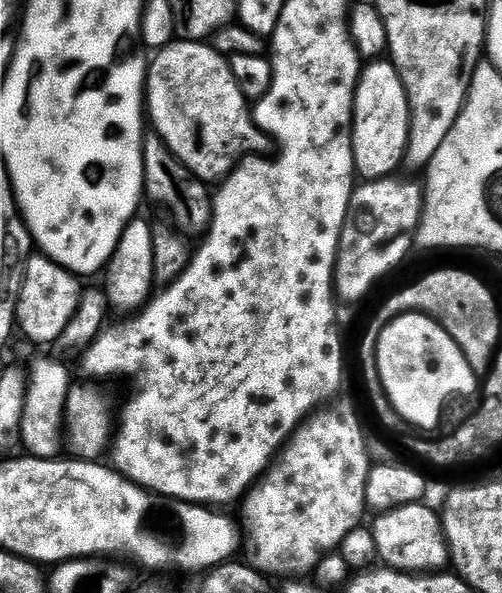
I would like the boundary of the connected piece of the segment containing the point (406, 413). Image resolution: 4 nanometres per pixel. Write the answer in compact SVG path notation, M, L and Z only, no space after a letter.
M403 313L393 321L389 322L387 328L379 335L377 340L377 370L381 376L381 388L384 396L389 398L395 411L401 416L402 422L414 425L417 429L433 429L441 421L441 412L445 404L452 397L469 397L478 392L478 374L471 371L463 351L443 331L443 327L437 321L432 321L423 313Z

